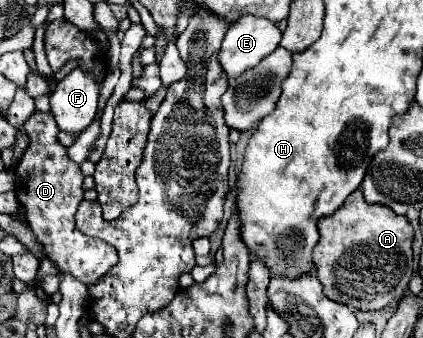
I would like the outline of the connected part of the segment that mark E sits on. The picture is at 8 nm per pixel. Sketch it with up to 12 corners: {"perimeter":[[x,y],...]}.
{"perimeter":[[256,16],[236,20],[218,60],[228,78],[278,48],[280,30]]}

